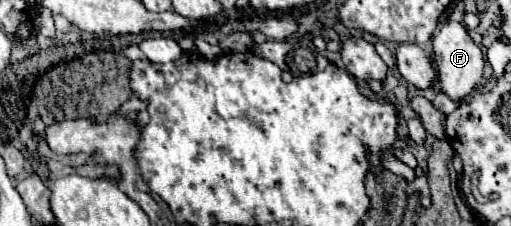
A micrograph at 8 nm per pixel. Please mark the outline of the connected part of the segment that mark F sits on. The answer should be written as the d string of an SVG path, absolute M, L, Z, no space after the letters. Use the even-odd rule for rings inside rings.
M447 21L433 37L433 55L441 75L441 91L445 91L453 101L463 99L473 91L473 87L483 79L485 59L481 47L469 37L465 25L457 21Z

